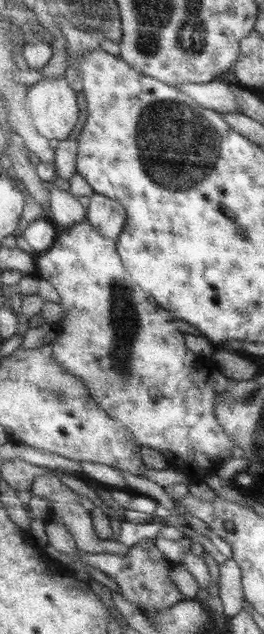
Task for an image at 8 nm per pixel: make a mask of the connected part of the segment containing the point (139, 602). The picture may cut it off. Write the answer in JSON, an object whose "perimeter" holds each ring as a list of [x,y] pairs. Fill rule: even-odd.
{"perimeter":[[[146,539],[140,541],[138,544],[131,546],[128,554],[125,556],[92,554],[92,552],[82,552],[82,550],[78,550],[76,556],[69,556],[50,544],[43,547],[43,550],[53,561],[62,563],[64,566],[69,566],[74,561],[80,561],[88,567],[98,568],[98,570],[114,579],[121,590],[120,594],[132,604],[135,604],[136,607],[162,611],[174,606],[177,602],[183,601],[185,597],[168,578],[168,571],[176,564],[166,559],[164,554],[160,553],[154,541],[156,540]]]}

